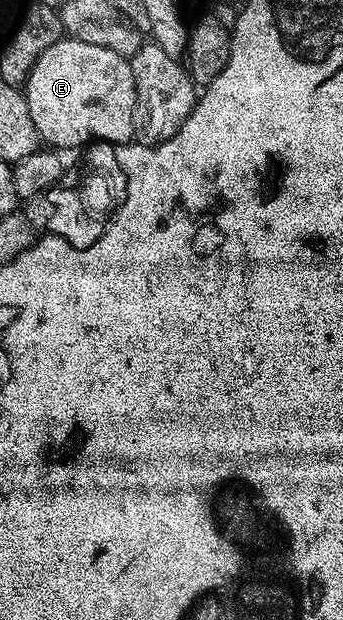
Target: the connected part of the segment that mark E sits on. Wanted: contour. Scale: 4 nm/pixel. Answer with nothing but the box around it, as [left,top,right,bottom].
[25,37,135,149]

